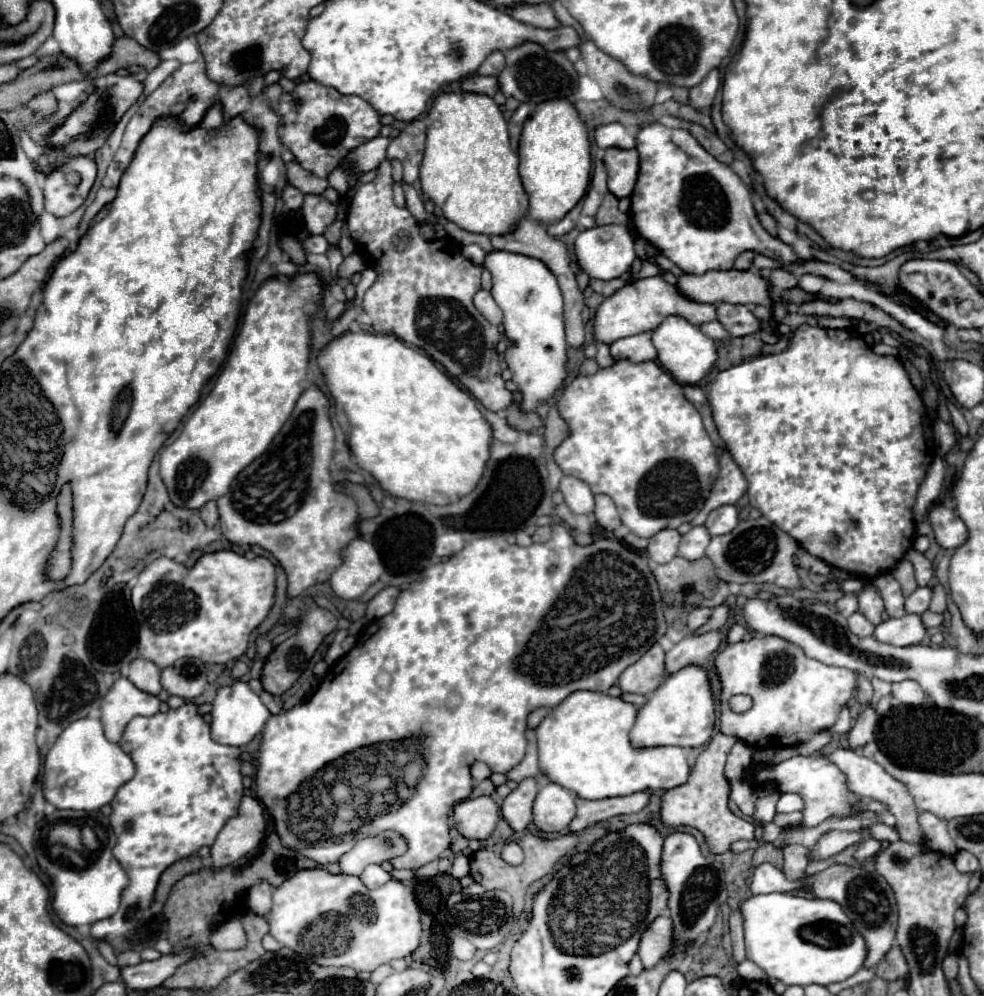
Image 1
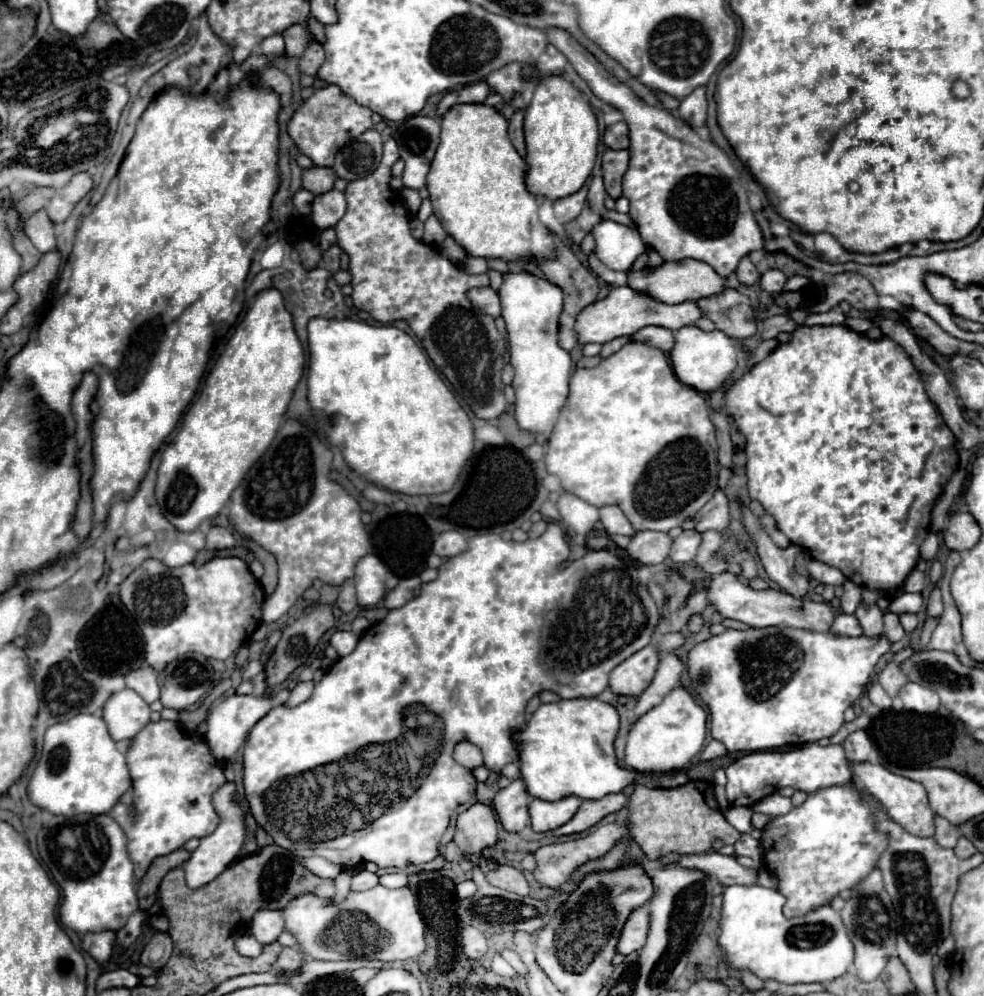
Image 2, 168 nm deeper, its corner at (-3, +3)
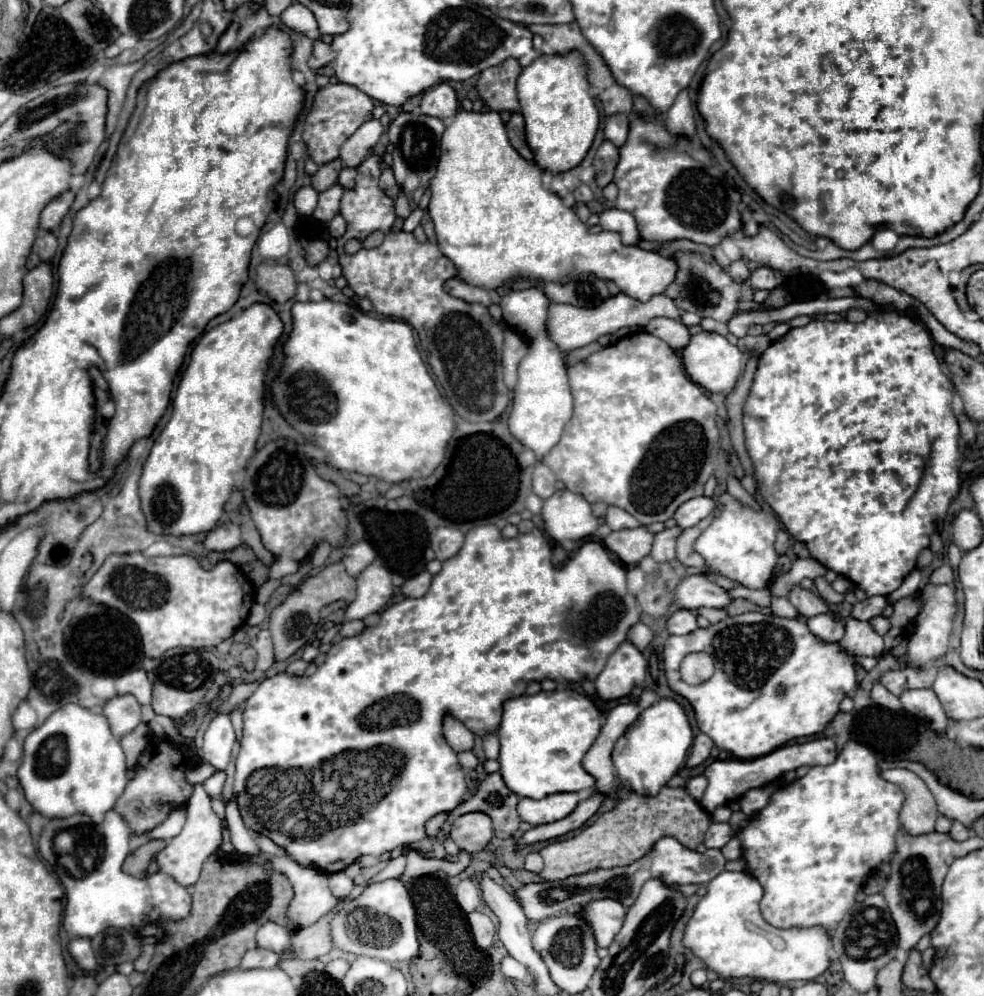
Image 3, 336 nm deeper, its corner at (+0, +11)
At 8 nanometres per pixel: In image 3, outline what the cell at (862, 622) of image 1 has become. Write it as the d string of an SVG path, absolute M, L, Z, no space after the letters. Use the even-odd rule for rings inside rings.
M820 613L820 615L814 615L812 619L806 619L810 631L818 637L822 637L824 641L840 641L846 633L846 625L842 621L840 615L836 613Z

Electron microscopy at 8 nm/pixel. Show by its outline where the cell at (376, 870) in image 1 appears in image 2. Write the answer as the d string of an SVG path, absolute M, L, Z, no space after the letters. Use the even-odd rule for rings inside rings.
M359 871L353 875L353 881L351 881L351 891L365 891L365 889L371 889L379 883L379 877L375 873L369 873L369 871Z

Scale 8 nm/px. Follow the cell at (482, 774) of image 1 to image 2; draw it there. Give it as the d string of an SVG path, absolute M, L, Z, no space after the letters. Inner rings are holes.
M459 741L455 745L453 757L455 757L455 761L459 765L463 765L467 769L475 769L475 767L483 765L483 755L481 755L481 751L471 741Z

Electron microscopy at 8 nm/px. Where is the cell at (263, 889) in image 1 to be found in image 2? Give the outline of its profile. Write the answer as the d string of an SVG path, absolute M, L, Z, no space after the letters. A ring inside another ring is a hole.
M259 911L251 921L251 933L263 945L275 943L283 933L283 929L285 919L281 911Z

